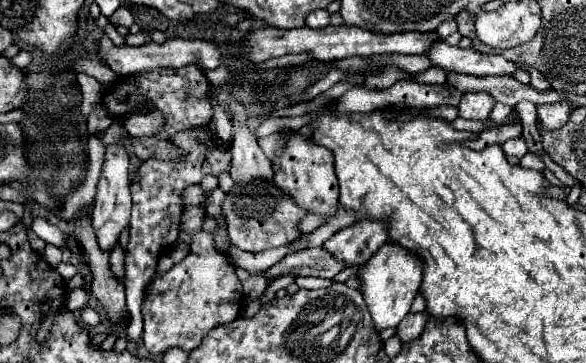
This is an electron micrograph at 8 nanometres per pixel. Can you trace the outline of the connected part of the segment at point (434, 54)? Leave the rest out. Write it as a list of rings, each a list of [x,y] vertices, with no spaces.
[[[436,42],[428,52],[428,58],[434,66],[440,66],[450,72],[464,72],[472,76],[498,76],[498,74],[512,74],[518,66],[506,60],[500,54],[482,54],[474,48],[458,48],[448,46],[446,42]]]

